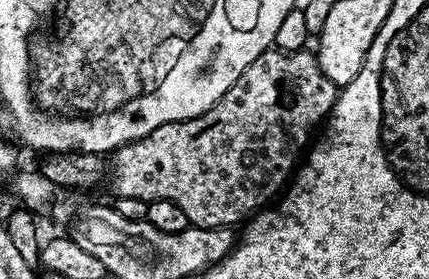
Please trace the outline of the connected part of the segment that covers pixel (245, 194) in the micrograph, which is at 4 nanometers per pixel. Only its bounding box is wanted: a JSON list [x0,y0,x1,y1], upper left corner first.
[107,49,339,228]

